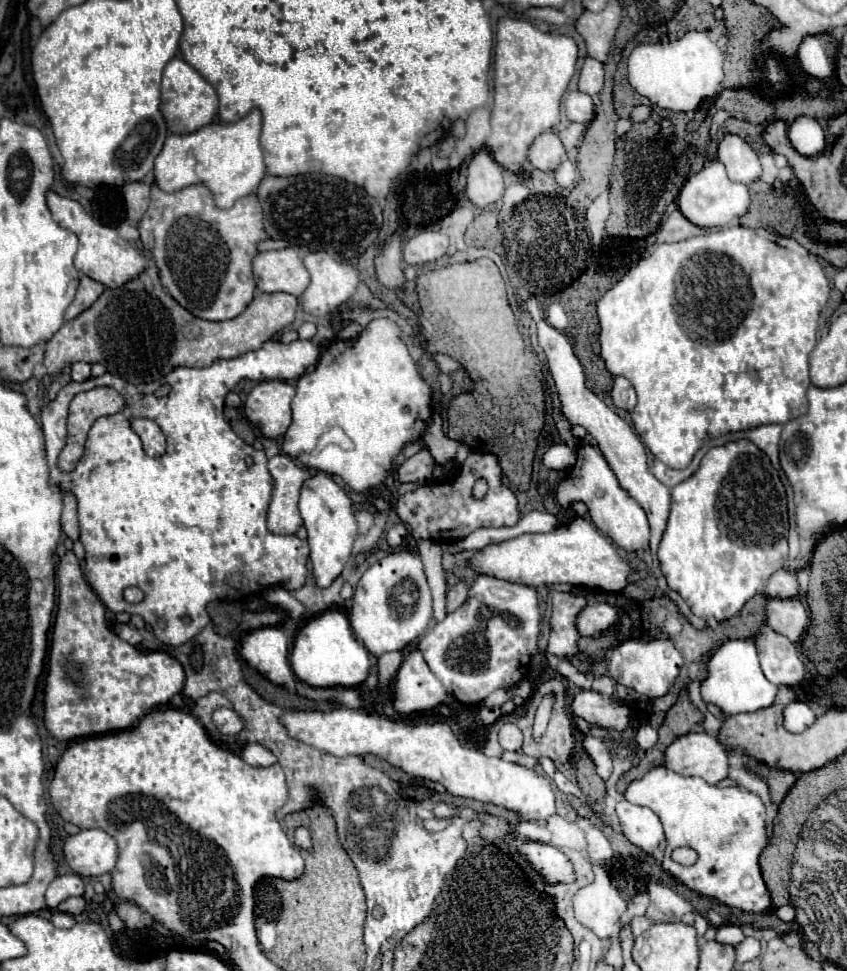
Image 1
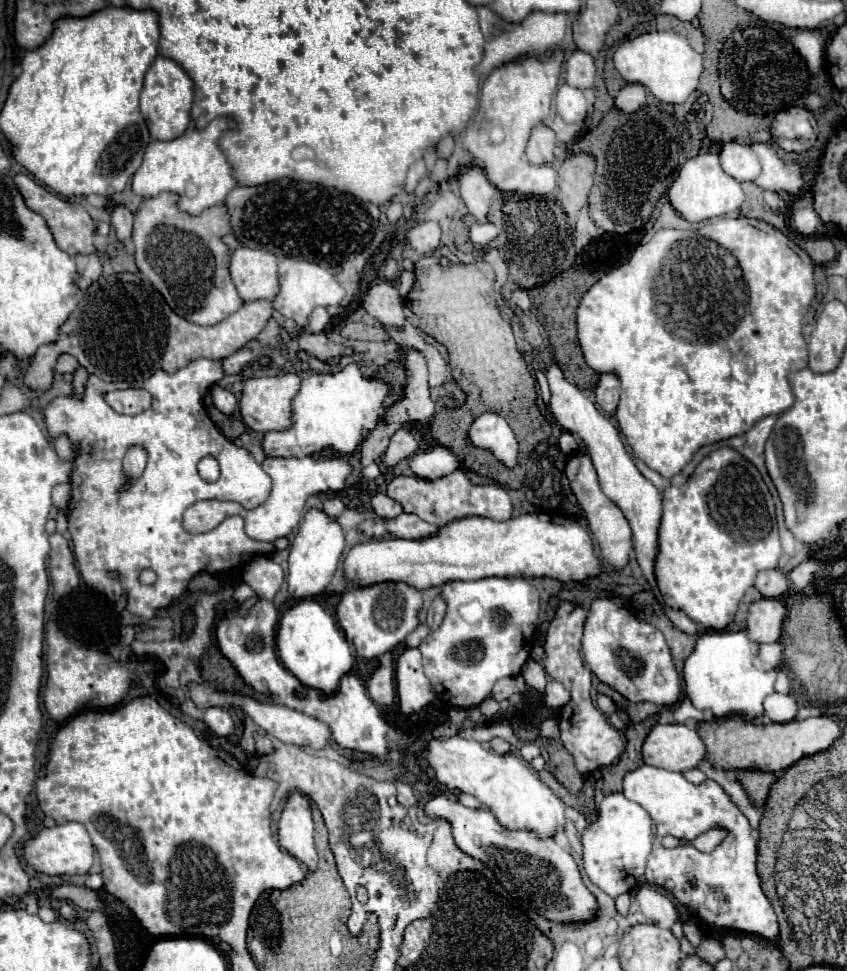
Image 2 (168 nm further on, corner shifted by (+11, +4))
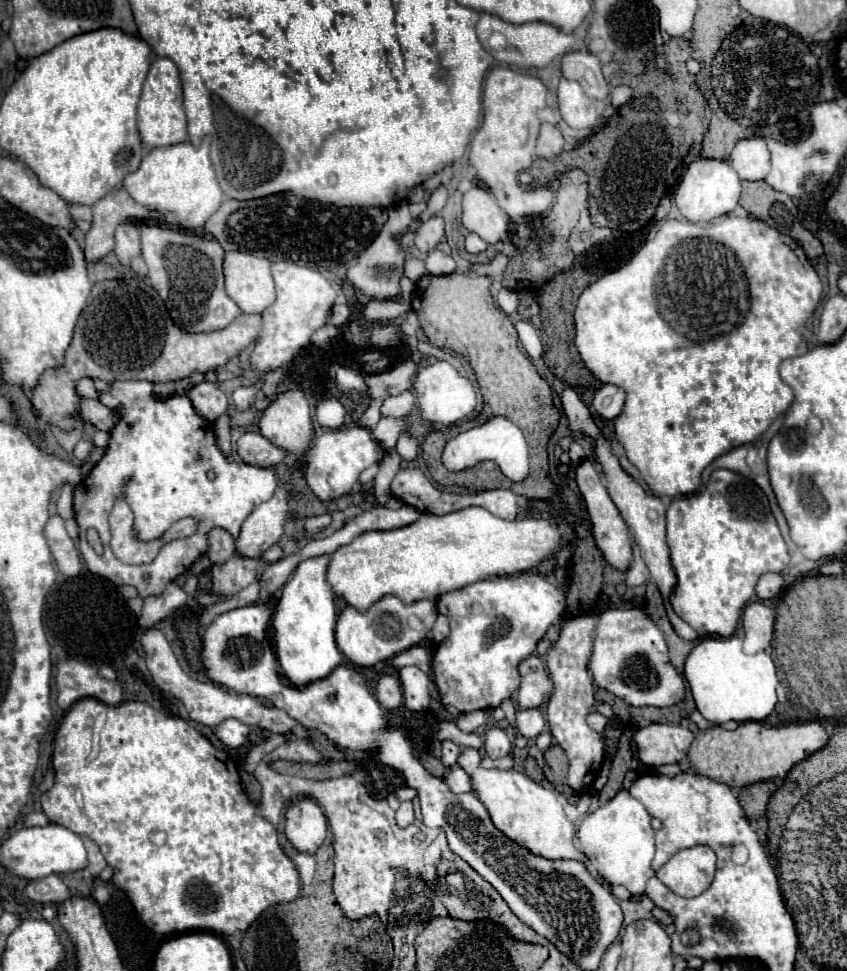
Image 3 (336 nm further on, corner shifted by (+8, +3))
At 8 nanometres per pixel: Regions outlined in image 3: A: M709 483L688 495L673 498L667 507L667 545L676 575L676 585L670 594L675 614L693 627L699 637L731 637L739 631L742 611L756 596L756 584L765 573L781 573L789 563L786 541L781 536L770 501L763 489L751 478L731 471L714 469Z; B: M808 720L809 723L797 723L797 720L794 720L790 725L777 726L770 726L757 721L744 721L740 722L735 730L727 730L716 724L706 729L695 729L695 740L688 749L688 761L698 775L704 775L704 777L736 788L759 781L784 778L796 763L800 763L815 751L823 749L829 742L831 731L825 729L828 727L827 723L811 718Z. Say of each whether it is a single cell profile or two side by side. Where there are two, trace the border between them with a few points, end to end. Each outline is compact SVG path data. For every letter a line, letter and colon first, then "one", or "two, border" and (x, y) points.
A: one
B: one

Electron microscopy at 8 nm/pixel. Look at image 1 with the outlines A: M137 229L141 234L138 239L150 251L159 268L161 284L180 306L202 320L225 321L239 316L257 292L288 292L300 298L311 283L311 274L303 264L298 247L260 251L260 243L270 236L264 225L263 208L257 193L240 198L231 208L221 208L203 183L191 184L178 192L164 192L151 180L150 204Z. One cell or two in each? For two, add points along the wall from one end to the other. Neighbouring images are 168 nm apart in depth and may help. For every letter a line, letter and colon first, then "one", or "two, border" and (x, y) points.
A: two, border (259, 250), (252, 260), (252, 274), (257, 291)

